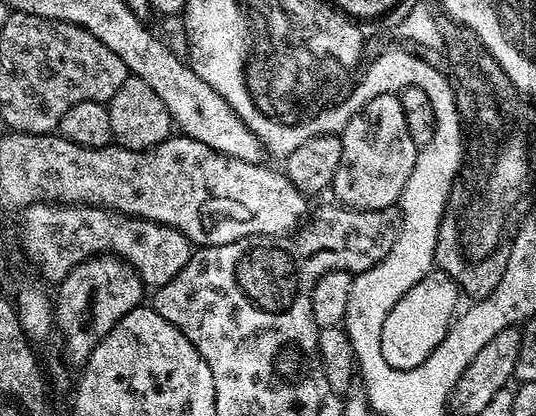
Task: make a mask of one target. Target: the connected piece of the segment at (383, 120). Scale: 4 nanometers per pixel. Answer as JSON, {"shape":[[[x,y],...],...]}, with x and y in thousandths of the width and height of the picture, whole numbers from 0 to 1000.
{"shape":[[[739,226],[709,228],[688,238],[685,252],[659,274],[644,308],[632,317],[640,349],[640,377],[632,406],[625,406],[618,469],[638,498],[722,502],[746,481],[752,445],[774,406],[782,356],[759,320],[759,291],[752,291],[752,252]]]}

